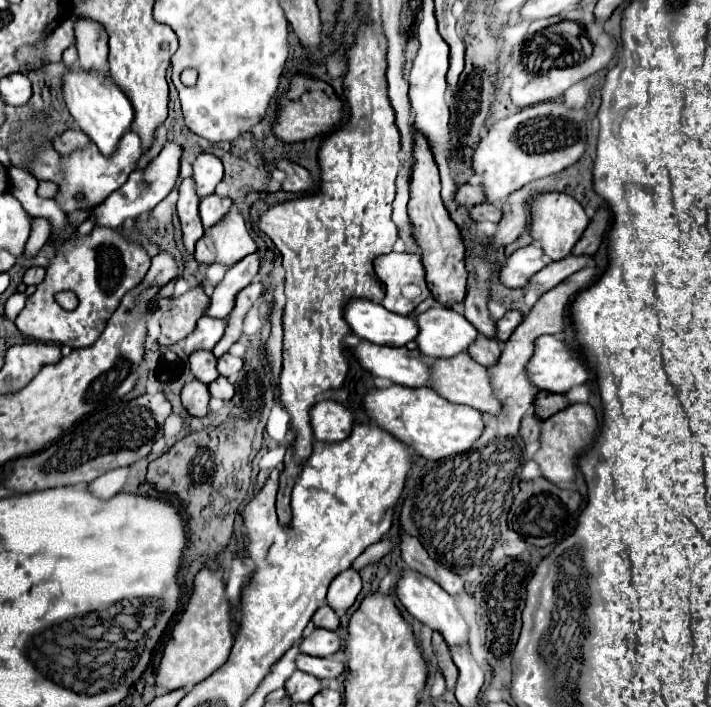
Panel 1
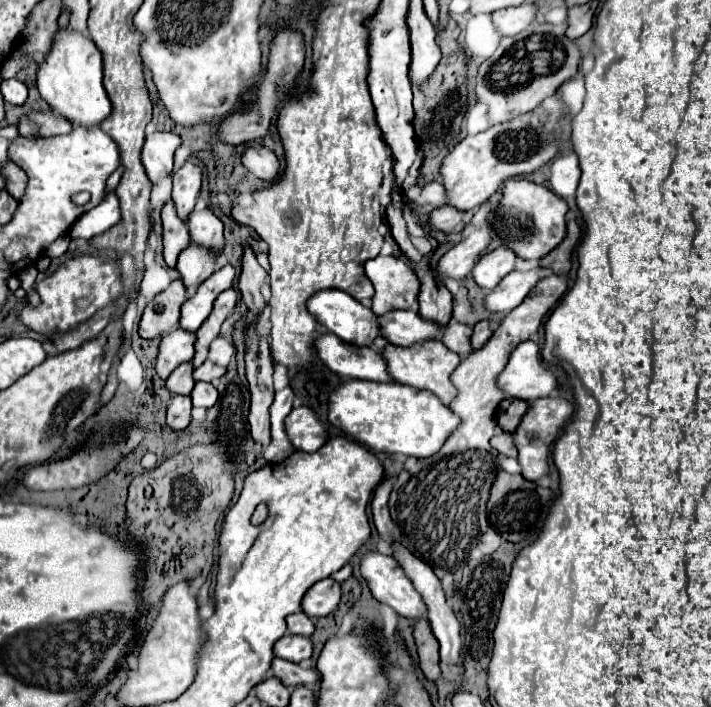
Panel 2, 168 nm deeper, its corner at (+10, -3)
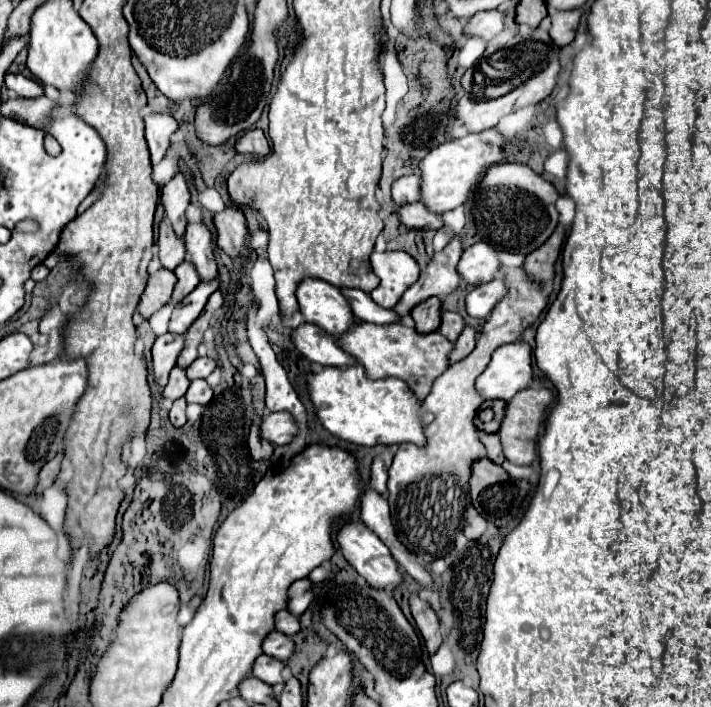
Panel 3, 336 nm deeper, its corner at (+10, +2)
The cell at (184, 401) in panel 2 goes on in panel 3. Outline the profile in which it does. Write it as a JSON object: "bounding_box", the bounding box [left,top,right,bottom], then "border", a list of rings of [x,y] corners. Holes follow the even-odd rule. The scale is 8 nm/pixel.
{"bounding_box":[170,397,186,427],"border":[[[184,397],[174,401],[174,405],[170,409],[170,421],[174,427],[182,427],[186,423],[186,399]]]}

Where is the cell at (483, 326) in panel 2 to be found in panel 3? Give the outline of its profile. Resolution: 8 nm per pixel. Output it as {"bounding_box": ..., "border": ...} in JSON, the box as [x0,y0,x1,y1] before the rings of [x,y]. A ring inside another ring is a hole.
{"bounding_box":[448,327,476,363],"border":[[[464,327],[464,331],[454,341],[454,349],[448,355],[448,361],[456,363],[456,361],[464,359],[474,349],[474,343],[476,343],[476,331],[472,327]]]}

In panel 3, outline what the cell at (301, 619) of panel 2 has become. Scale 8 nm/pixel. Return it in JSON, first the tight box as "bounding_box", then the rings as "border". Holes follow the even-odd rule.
{"bounding_box":[274,609,300,637],"border":[[[284,609],[284,611],[278,611],[274,615],[274,627],[276,627],[276,631],[292,637],[292,635],[296,635],[300,631],[300,621],[298,621],[298,617],[290,615],[290,611]]]}

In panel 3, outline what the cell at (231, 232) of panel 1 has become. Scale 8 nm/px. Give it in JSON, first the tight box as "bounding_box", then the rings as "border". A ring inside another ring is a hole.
{"bounding_box":[170,259,200,305],"border":[[[186,259],[182,265],[178,265],[178,267],[174,269],[174,273],[176,273],[178,281],[176,281],[176,287],[174,287],[174,293],[172,293],[170,305],[180,303],[180,301],[182,301],[190,291],[194,291],[196,285],[200,283],[198,273],[194,271],[194,265],[192,265],[188,259]]]}

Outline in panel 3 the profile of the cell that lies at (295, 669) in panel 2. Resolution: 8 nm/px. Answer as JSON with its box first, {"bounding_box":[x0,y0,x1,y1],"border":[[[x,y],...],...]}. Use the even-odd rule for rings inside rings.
{"bounding_box":[252,655,284,685],"border":[[[260,655],[252,665],[252,675],[256,679],[262,679],[268,685],[282,683],[284,679],[280,673],[282,673],[282,663],[276,661],[274,657],[268,657],[268,655]]]}

